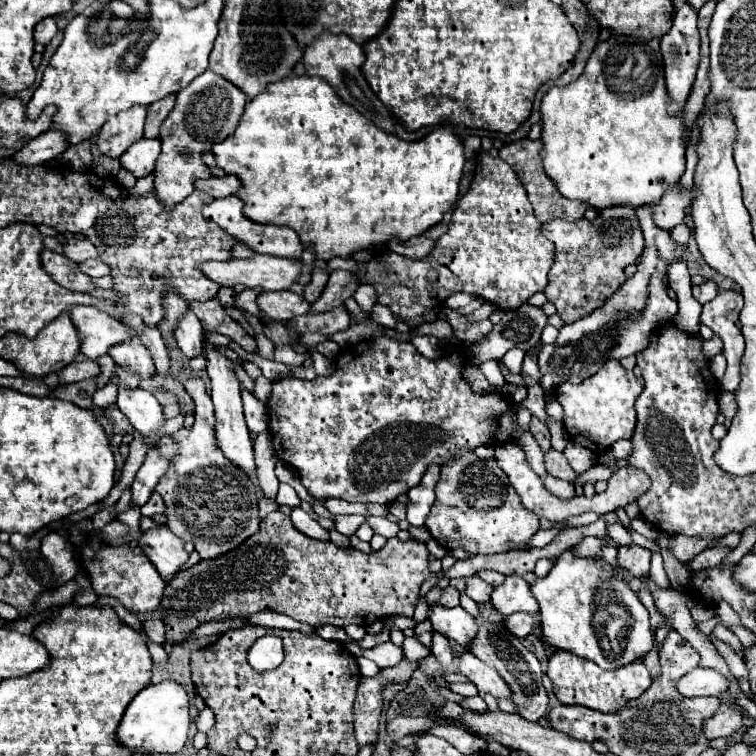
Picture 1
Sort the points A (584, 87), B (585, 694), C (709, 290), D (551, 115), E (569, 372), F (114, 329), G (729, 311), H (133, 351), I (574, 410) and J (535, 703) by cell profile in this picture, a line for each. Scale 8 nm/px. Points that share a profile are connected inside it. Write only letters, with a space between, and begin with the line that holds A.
A D
B
C
E
F
G
H
I
J

